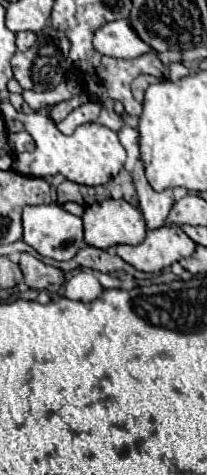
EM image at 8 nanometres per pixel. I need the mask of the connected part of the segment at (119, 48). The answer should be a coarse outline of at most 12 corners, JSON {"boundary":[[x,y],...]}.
{"boundary":[[126,20],[104,24],[94,46],[128,60],[150,52]]}

